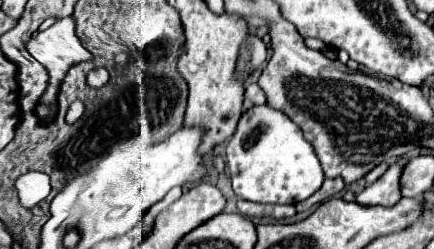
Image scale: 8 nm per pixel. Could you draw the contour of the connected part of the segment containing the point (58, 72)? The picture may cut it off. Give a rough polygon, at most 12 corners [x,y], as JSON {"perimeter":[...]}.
{"perimeter":[[73,17],[31,37],[25,49],[49,73],[39,103],[57,105],[59,85],[93,55],[75,35]]}

